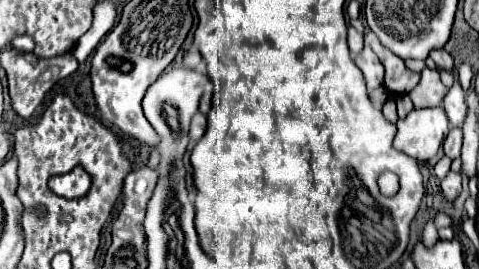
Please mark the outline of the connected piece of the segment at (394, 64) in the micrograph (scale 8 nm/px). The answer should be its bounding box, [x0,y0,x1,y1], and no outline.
[365,33,419,95]

